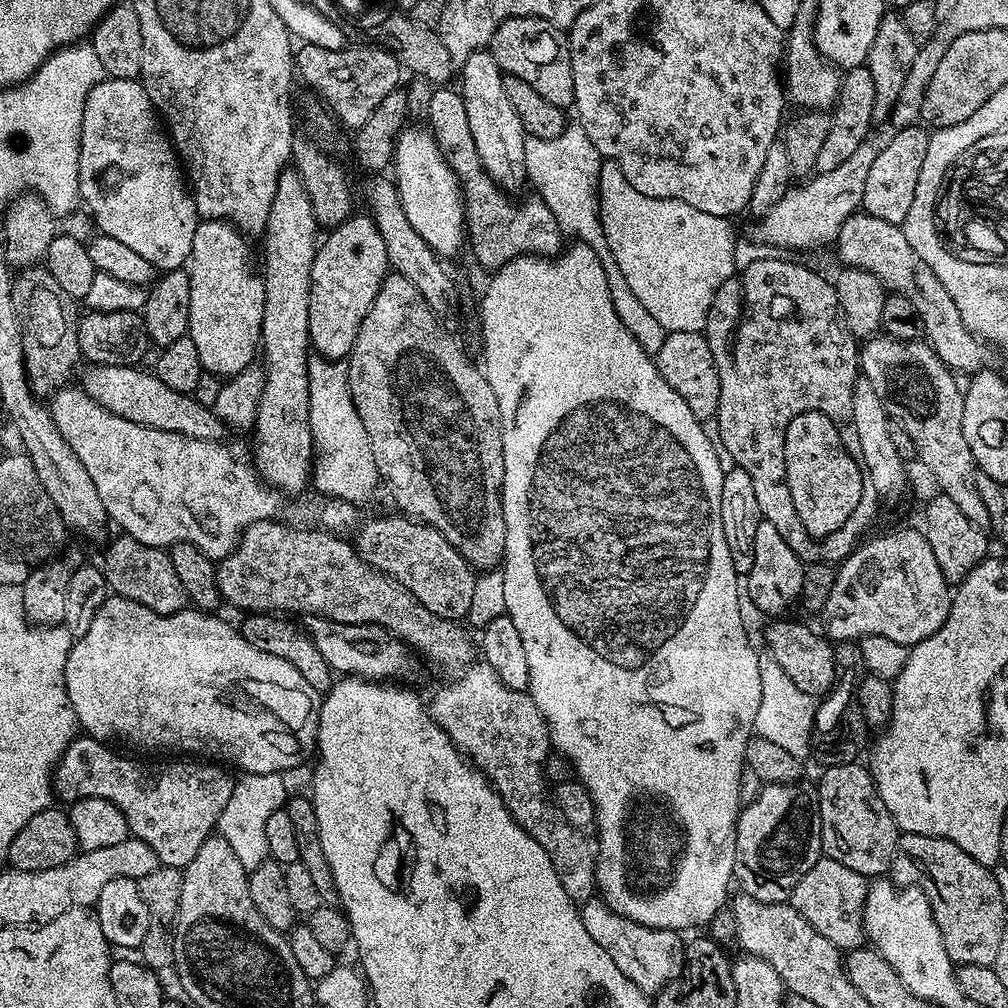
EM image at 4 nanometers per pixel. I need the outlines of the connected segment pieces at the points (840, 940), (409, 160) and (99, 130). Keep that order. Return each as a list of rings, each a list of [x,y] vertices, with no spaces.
[[[822,858],[802,874],[798,886],[794,886],[790,897],[792,908],[814,928],[829,939],[839,950],[859,948],[865,943],[864,903],[870,887],[869,877],[850,870],[850,866],[842,866],[842,862],[834,862]]]
[[[401,131],[395,142],[394,169],[396,168],[396,176],[394,175],[394,183],[400,195],[402,210],[406,210],[406,219],[410,221],[410,226],[418,230],[418,234],[428,243],[428,247],[435,250],[437,257],[456,256],[460,252],[460,247],[465,247],[466,244],[464,199],[460,196],[460,183],[456,181],[454,170],[448,164],[448,157],[438,146],[431,131],[408,131]]]
[[[105,78],[90,90],[86,98],[86,110],[82,110],[82,138],[80,139],[80,157],[78,158],[78,186],[80,187],[80,198],[83,207],[87,209],[97,229],[103,235],[123,242],[129,250],[134,250],[141,258],[146,258],[161,273],[173,272],[175,268],[184,268],[191,261],[192,247],[194,246],[194,230],[198,223],[196,215],[196,201],[189,185],[186,183],[185,173],[182,171],[181,161],[176,155],[176,150],[172,146],[171,139],[162,127],[162,121],[153,108],[150,98],[146,94],[143,84],[139,79],[135,80],[114,80]]]

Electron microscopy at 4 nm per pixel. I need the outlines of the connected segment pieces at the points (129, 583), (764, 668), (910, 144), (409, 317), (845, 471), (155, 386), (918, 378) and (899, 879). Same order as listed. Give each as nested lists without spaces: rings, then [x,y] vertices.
[[[117,535],[107,545],[108,553],[104,556],[102,571],[109,589],[115,595],[138,602],[159,616],[172,616],[176,612],[183,612],[189,603],[186,590],[174,571],[174,562],[170,562],[167,551],[154,546],[146,546],[135,540],[133,536]]]
[[[771,658],[761,659],[760,677],[762,678],[762,702],[758,702],[755,735],[767,738],[782,746],[789,754],[801,758],[809,755],[812,746],[812,729],[818,720],[817,701],[807,696],[790,680],[787,674]]]
[[[924,126],[897,129],[886,150],[874,158],[874,166],[870,166],[870,175],[866,177],[866,194],[862,205],[869,216],[880,218],[882,222],[903,225],[906,214],[910,214],[910,205],[914,203],[914,190],[926,158],[929,135],[929,129]]]
[[[399,274],[388,275],[378,290],[378,298],[374,298],[374,306],[370,306],[370,314],[366,314],[358,330],[358,338],[354,338],[352,352],[346,358],[350,398],[353,399],[358,416],[362,418],[362,423],[369,432],[370,447],[374,454],[374,462],[377,463],[379,479],[392,487],[392,496],[400,507],[397,509],[403,515],[441,532],[446,542],[450,542],[450,546],[454,546],[454,550],[458,550],[458,554],[462,554],[462,558],[466,558],[466,562],[471,564],[473,569],[496,570],[501,567],[506,546],[506,522],[500,501],[500,490],[504,482],[504,432],[500,429],[498,398],[494,398],[490,382],[484,377],[481,365],[477,361],[475,364],[464,353],[463,346],[456,339],[453,333],[444,329],[442,322],[436,317],[434,310],[430,310],[426,298],[422,298],[418,286],[414,286],[410,278]]]
[[[803,412],[795,416],[790,426],[786,426],[785,464],[786,482],[802,525],[815,538],[834,534],[846,522],[846,518],[854,514],[854,506],[858,506],[858,498],[862,498],[862,482],[866,478],[862,465],[854,462],[851,451],[844,445],[839,427],[821,412]]]
[[[88,364],[85,369],[82,381],[84,393],[94,398],[98,406],[110,410],[110,414],[118,414],[118,418],[138,422],[154,430],[170,430],[174,434],[186,434],[186,438],[218,441],[225,439],[224,424],[210,408],[202,406],[202,402],[198,402],[187,392],[170,390],[170,386],[166,386],[166,382],[159,380],[151,371],[143,372],[143,367],[140,366],[101,364]]]
[[[877,334],[863,341],[858,352],[859,371],[874,386],[874,394],[882,398],[884,408],[895,423],[900,424],[914,438],[916,455],[919,463],[928,467],[930,475],[936,479],[936,484],[943,495],[950,498],[974,522],[974,526],[985,530],[991,529],[992,519],[986,510],[986,502],[982,502],[982,494],[978,494],[978,469],[972,459],[972,451],[966,442],[966,434],[962,430],[962,414],[964,413],[964,392],[956,385],[957,377],[952,369],[947,368],[932,349],[932,345],[919,340],[895,340],[887,334]]]
[[[904,834],[896,844],[890,879],[902,888],[920,888],[926,894],[934,922],[942,934],[946,954],[953,965],[992,966],[1002,943],[1004,892],[996,881],[997,873],[982,866],[954,842],[922,834]]]

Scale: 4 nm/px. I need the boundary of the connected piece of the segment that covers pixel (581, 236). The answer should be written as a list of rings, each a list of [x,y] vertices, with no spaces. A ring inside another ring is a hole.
[[[579,124],[567,125],[558,138],[552,139],[527,135],[524,145],[527,181],[533,184],[536,194],[550,207],[565,235],[590,246],[602,258],[607,257],[600,212],[600,174],[604,159],[584,128]]]

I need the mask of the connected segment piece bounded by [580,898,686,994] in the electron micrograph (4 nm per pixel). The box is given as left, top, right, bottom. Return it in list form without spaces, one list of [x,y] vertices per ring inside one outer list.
[[[593,898],[583,904],[580,917],[590,938],[594,938],[594,942],[598,942],[598,946],[610,954],[614,966],[618,966],[618,970],[622,970],[622,974],[626,974],[626,978],[638,986],[638,990],[649,994],[658,993],[683,972],[686,940],[681,933],[642,926],[638,922],[627,920],[622,914],[610,910],[600,898]]]

